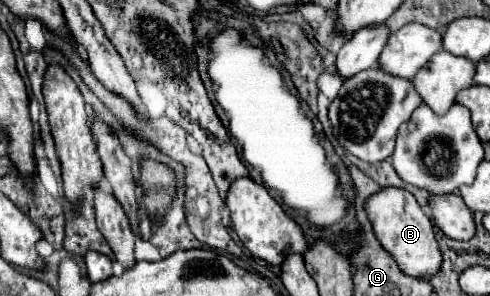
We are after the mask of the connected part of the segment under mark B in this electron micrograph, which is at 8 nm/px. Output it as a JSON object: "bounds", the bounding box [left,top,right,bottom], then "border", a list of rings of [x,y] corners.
{"bounds":[366,188,442,278],"border":[[[382,188],[382,192],[374,194],[368,200],[366,210],[370,214],[368,218],[374,226],[378,240],[394,256],[402,272],[414,278],[432,276],[438,272],[438,266],[442,264],[442,256],[440,256],[438,242],[432,232],[432,222],[410,192],[402,188]]]}

